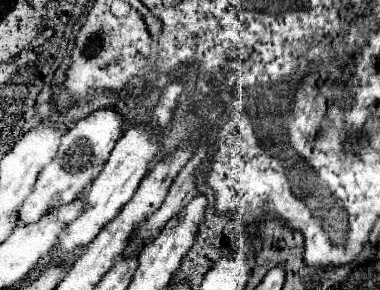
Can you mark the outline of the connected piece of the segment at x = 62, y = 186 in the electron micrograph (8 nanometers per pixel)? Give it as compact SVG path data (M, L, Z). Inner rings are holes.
M112 108L96 110L86 118L78 120L72 126L72 130L64 136L64 142L60 142L56 158L38 174L36 184L32 186L32 194L22 204L18 224L24 226L28 222L34 222L36 218L40 218L40 214L52 210L52 206L60 206L60 202L72 202L72 198L80 194L80 190L84 190L96 178L96 174L100 174L104 162L108 160L122 132L124 132L124 118L118 110Z

